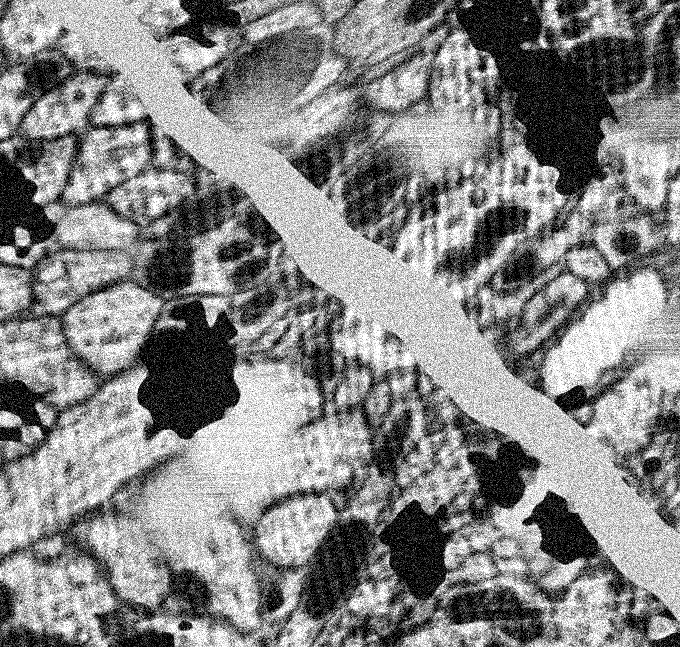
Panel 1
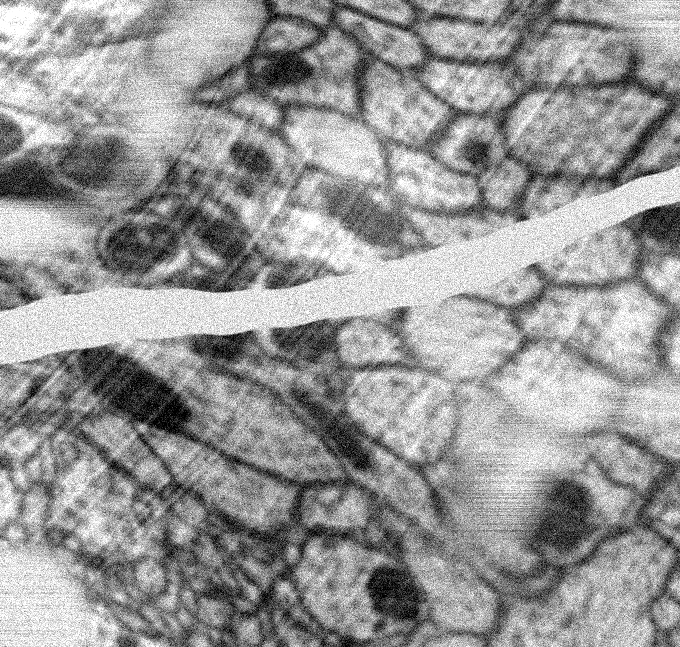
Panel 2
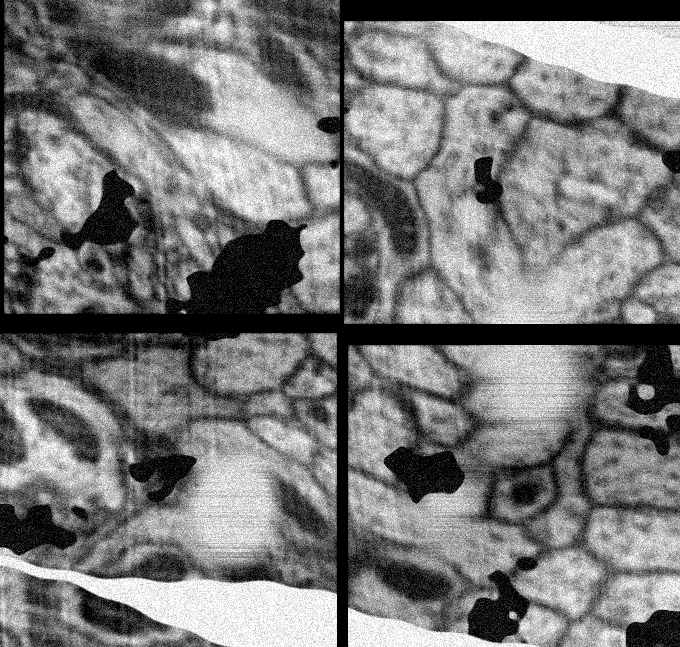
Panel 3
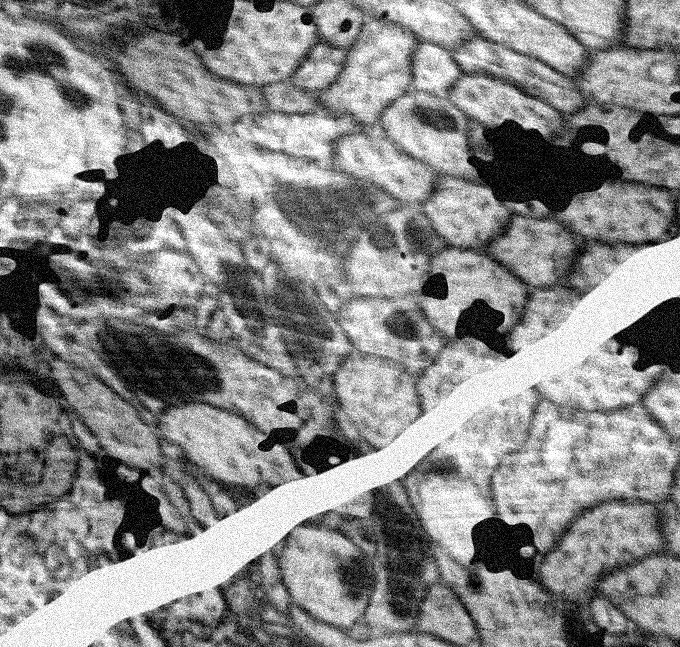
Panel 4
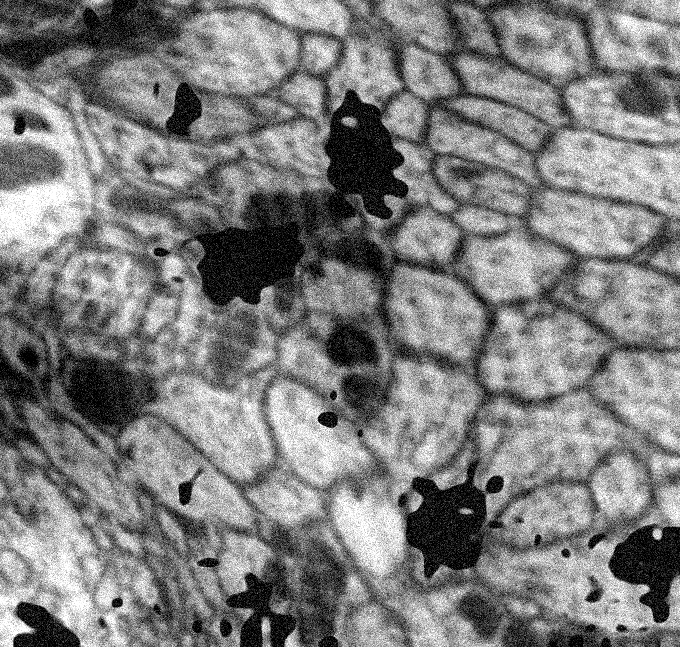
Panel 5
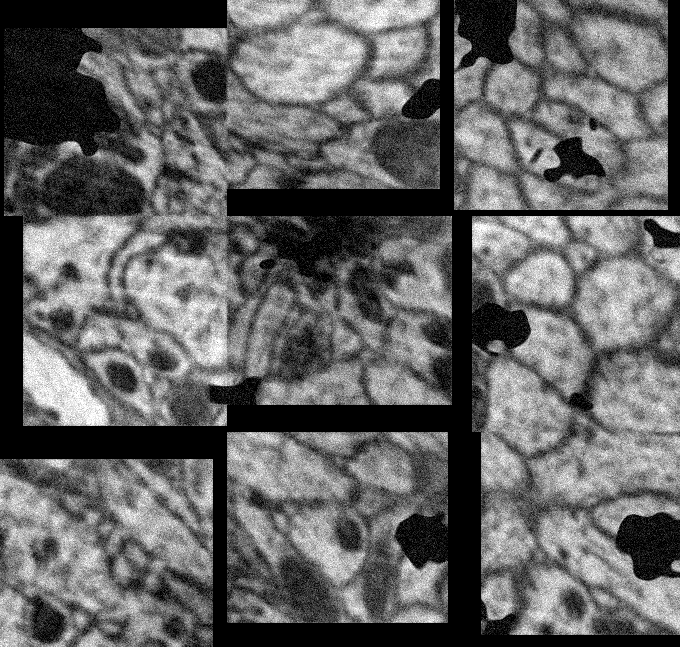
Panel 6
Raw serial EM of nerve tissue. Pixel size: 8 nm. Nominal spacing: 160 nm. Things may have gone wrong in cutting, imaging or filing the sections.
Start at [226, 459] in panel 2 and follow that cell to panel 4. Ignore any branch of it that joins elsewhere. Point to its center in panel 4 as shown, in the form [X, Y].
[226, 447]

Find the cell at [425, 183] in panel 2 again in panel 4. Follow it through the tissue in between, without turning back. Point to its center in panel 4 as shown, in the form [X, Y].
[467, 214]

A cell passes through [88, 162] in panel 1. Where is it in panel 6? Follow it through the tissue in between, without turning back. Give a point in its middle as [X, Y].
[493, 199]

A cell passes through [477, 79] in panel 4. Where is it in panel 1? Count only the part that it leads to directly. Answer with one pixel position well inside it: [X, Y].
[61, 112]

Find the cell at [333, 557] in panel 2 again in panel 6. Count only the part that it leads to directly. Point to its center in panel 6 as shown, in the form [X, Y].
[336, 539]

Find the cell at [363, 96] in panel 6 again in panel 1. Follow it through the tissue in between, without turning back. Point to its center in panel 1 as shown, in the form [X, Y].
[302, 15]

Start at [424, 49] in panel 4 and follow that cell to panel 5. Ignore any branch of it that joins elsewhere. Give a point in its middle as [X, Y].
[406, 117]

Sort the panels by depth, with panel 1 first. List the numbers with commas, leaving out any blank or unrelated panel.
1, 6, 5, 4, 3, 2

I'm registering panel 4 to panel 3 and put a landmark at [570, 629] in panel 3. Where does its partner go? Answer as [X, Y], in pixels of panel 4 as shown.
[509, 299]

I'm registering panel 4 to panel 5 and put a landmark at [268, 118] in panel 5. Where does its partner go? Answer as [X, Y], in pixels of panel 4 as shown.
[309, 104]

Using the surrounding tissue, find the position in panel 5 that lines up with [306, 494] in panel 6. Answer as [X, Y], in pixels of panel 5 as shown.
[241, 534]

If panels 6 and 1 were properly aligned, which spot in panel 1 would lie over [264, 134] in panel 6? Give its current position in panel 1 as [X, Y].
[430, 17]

